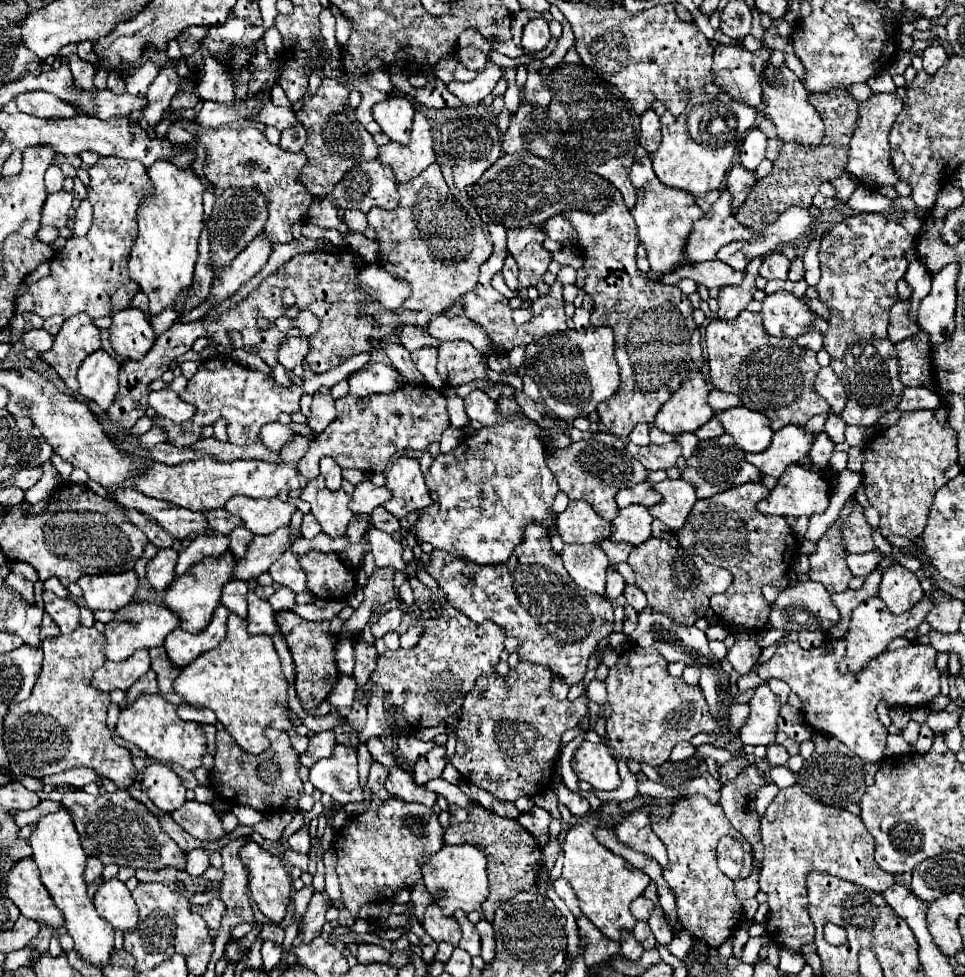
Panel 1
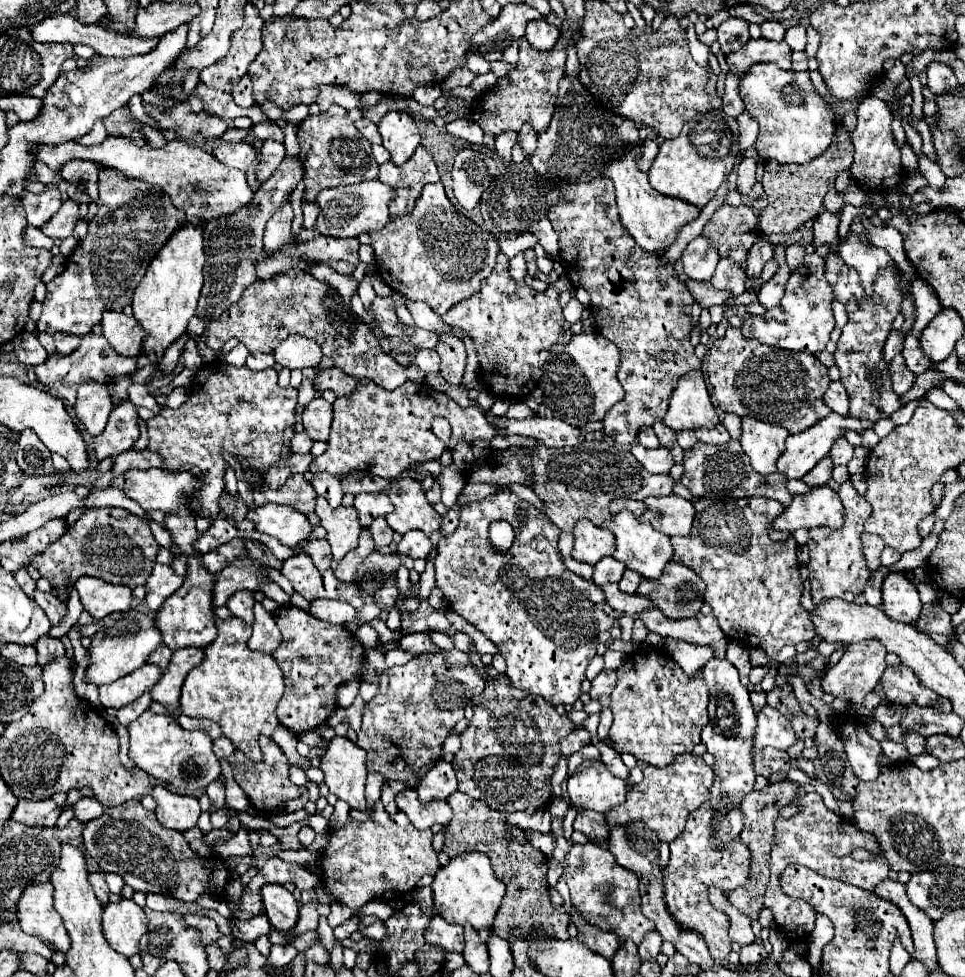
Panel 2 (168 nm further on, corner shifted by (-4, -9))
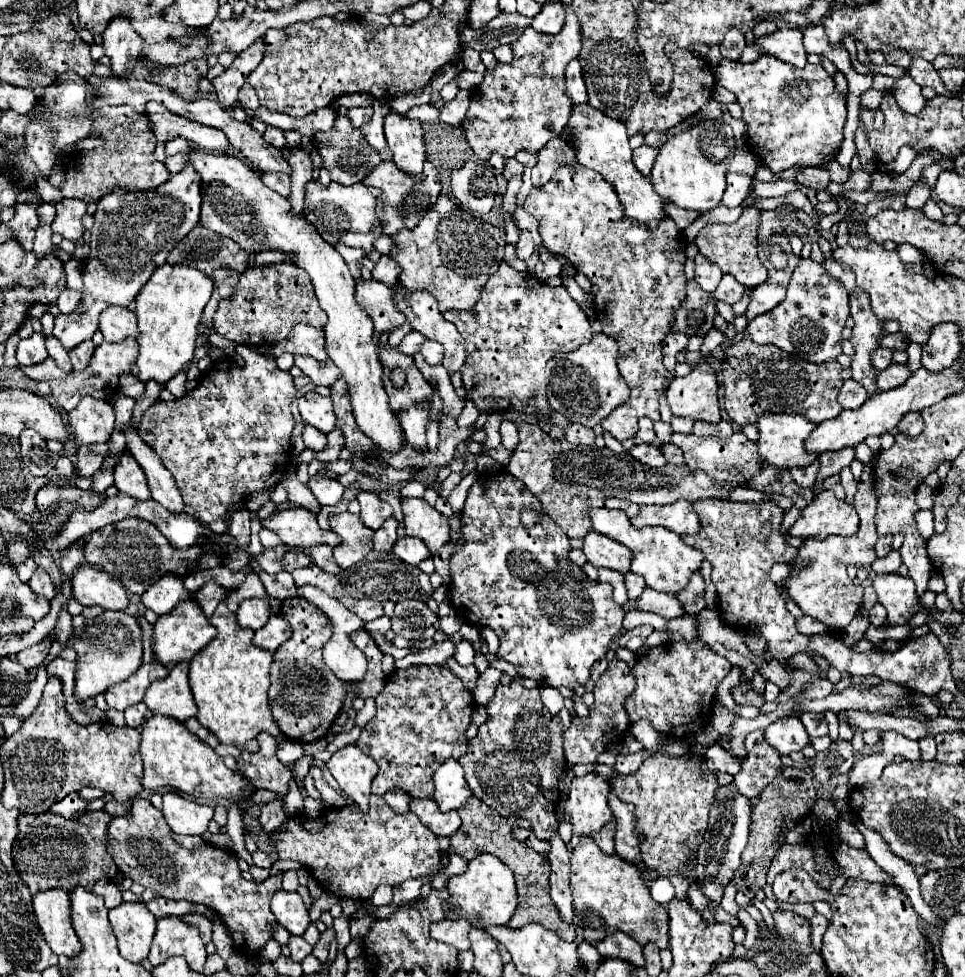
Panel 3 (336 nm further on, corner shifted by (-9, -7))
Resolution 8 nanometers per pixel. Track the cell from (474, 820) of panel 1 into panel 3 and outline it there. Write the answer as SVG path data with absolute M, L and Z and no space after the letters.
M470 797L460 809L458 809L460 817L462 817L462 827L450 837L450 851L460 855L462 859L470 861L474 855L480 853L490 853L496 855L502 863L506 863L514 875L516 875L516 887L518 887L518 907L508 923L510 929L520 929L526 923L540 923L542 927L554 931L558 937L574 941L576 939L576 927L568 925L556 905L552 903L550 895L548 895L548 877L550 877L550 861L546 855L536 853L534 849L526 847L526 843L520 843L516 839L512 839L510 831L512 827L528 827L530 821L526 819L514 819L514 817L502 817L496 809L488 807L486 803L482 803L476 797Z

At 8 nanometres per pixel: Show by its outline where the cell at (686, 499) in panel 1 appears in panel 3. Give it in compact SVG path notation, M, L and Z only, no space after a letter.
M682 499L670 505L640 505L640 513L632 519L632 525L662 525L676 535L696 535L700 531L698 515L692 503Z

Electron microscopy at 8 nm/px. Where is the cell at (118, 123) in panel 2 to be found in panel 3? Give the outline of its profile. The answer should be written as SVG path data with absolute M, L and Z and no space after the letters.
M128 105L120 107L102 107L92 115L92 137L102 135L106 143L98 147L98 153L78 151L74 161L66 167L66 183L62 185L64 197L74 197L82 201L98 201L102 195L114 189L154 189L162 185L170 173L154 157L154 149L158 139L154 139L154 131L150 131L150 119L146 115L130 109Z

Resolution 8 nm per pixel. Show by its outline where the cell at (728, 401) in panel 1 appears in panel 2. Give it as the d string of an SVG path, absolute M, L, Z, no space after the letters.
M727 413L727 415L723 417L723 423L725 423L725 427L727 427L727 431L729 431L729 435L731 435L733 439L739 439L739 437L741 437L741 417L739 417L739 415Z

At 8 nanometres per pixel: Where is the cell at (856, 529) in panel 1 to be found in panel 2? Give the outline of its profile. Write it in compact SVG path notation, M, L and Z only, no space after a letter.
M863 535L863 553L867 559L867 565L871 571L881 567L881 551L883 551L885 543L881 537L877 535Z

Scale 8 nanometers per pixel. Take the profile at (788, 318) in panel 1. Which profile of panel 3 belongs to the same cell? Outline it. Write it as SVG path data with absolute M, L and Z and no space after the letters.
M802 257L792 273L784 301L766 315L750 319L746 333L754 343L770 343L806 361L826 363L842 353L840 341L848 315L848 291L844 289L844 285L834 279L822 263Z

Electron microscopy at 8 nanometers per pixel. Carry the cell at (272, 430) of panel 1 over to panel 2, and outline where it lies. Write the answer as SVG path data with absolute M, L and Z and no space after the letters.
M301 431L301 433L295 433L295 437L291 439L291 451L293 453L311 453L311 447L313 447L313 439Z

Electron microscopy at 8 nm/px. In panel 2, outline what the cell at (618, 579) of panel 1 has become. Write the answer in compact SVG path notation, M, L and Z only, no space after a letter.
M627 569L627 571L623 573L623 579L619 581L619 589L625 591L625 593L635 593L639 581L641 581L641 577L639 577L637 573L633 573L633 571Z

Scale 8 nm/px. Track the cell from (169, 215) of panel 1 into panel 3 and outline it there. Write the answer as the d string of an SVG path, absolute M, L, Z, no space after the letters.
M164 263L158 267L150 281L136 295L136 317L138 317L138 345L140 353L136 365L140 369L138 379L148 381L154 379L158 383L166 383L172 379L184 363L188 363L196 349L198 323L200 315L210 301L212 295L212 279L202 275L202 271L180 265L180 263Z

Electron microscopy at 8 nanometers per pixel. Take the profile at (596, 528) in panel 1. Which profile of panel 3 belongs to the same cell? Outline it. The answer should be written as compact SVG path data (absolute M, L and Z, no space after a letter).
M594 529L586 533L582 551L594 567L608 567L620 573L630 571L630 549L614 539L606 539L606 535L598 535Z

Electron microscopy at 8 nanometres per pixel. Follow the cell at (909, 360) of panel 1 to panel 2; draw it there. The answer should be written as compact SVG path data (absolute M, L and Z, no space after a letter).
M897 355L891 363L889 363L889 373L891 373L891 379L893 379L893 391L897 395L901 393L907 393L909 391L909 385L913 385L913 377L915 373L911 373L903 361L903 355Z

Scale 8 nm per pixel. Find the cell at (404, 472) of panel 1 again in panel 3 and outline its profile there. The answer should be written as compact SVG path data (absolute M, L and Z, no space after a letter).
M404 497L402 511L404 511L406 535L420 537L428 545L430 553L436 553L448 541L450 537L448 519L424 499Z

